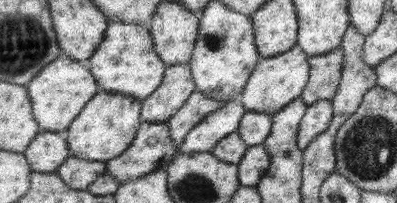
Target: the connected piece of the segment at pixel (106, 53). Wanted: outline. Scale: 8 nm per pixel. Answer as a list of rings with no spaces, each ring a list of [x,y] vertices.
[[[111,22],[103,43],[90,61],[90,71],[102,90],[147,99],[164,82],[168,65],[156,52],[150,27],[142,24]]]

